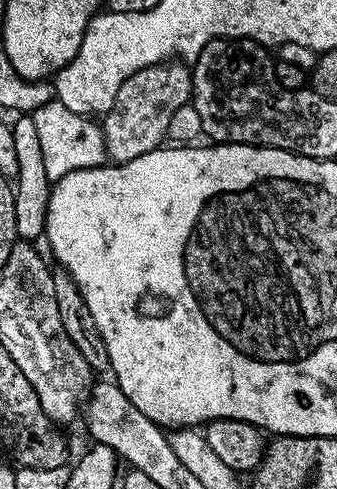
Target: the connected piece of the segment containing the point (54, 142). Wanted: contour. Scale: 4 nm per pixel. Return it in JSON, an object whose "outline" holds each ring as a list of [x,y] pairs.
{"outline":[[[56,98],[33,111],[32,117],[41,143],[43,164],[52,182],[73,171],[102,166],[108,161],[104,129],[92,117],[73,112]]]}

